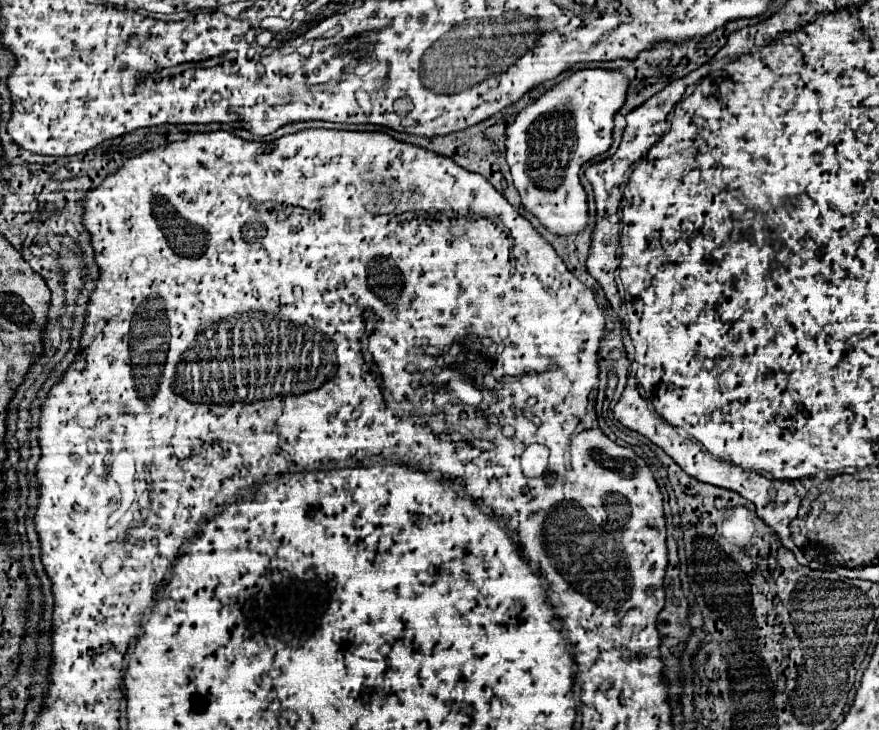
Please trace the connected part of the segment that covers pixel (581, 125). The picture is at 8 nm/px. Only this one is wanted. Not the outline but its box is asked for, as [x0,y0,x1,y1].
[506,68,628,236]

